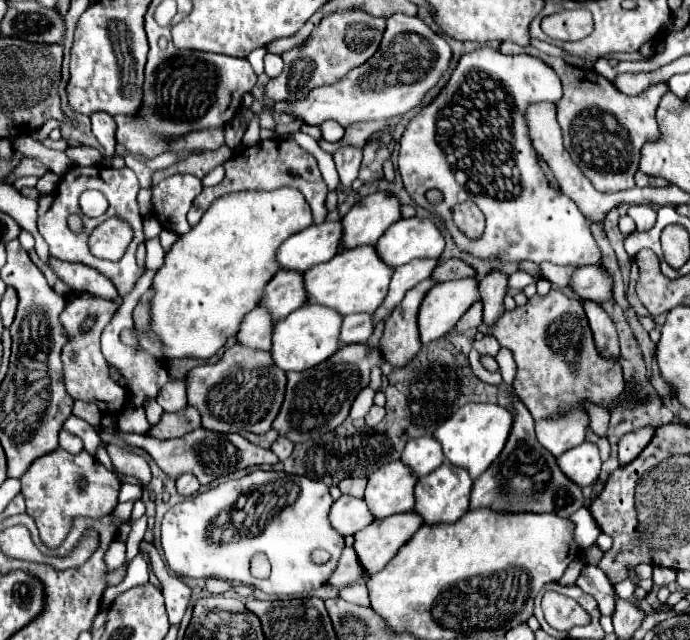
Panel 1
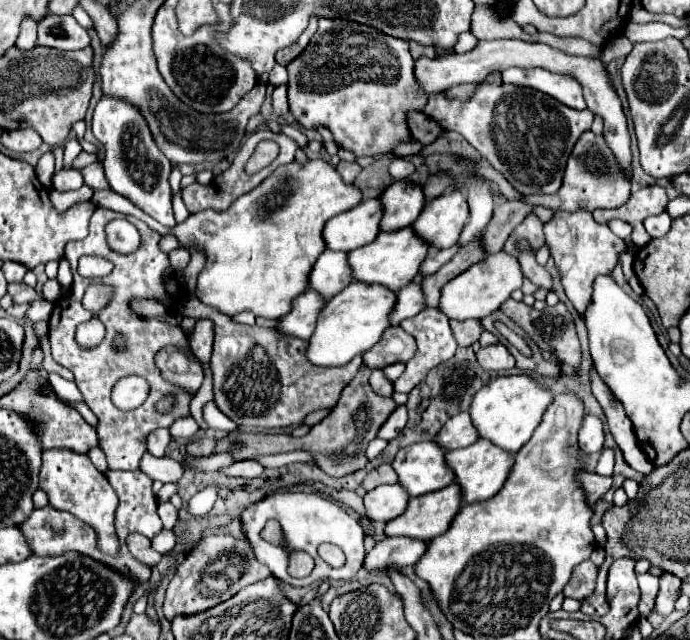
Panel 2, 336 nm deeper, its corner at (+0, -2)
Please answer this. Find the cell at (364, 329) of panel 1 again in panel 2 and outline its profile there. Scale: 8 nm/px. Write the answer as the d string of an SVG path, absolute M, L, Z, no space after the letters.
M410 282L398 292L398 302L396 302L394 312L390 314L390 320L394 322L394 326L398 326L402 320L412 318L424 308L426 308L426 300L422 294L422 286L416 282Z

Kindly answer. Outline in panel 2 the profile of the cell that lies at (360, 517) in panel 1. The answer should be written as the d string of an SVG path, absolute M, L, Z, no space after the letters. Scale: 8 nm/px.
M382 484L364 496L364 506L374 522L390 522L398 514L404 514L410 496L398 484Z

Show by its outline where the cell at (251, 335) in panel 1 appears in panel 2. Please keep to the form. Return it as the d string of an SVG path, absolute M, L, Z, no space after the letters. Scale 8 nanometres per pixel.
M312 288L306 290L302 296L298 296L294 300L292 312L282 316L282 322L278 328L284 334L292 334L302 340L308 340L310 334L314 332L318 310L322 310L324 304L326 304L326 300L316 290L312 290Z

